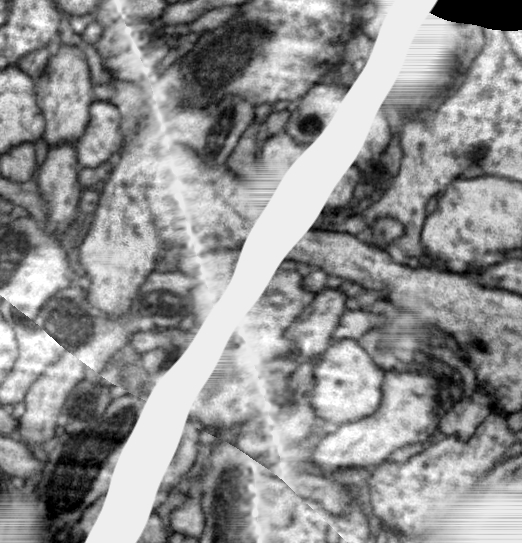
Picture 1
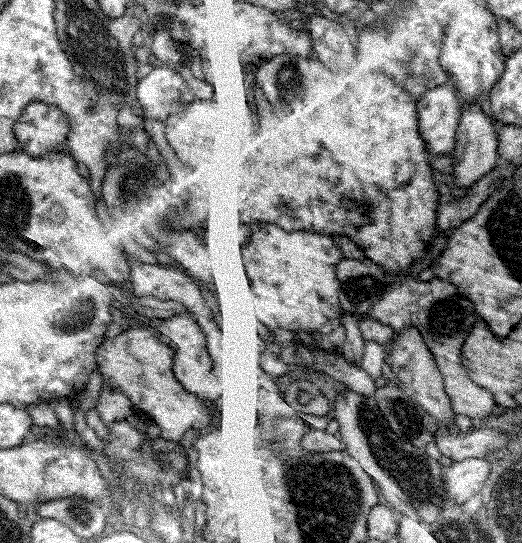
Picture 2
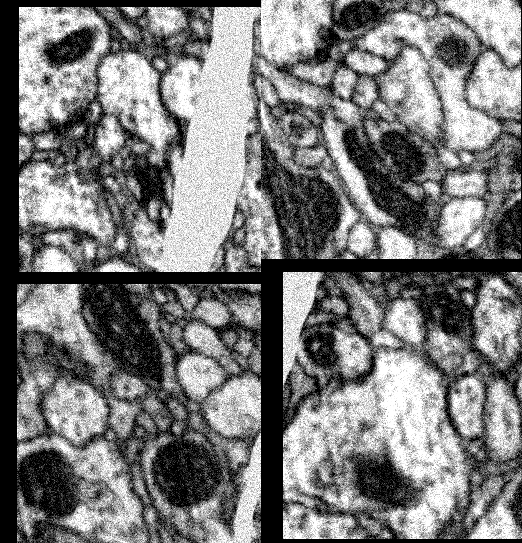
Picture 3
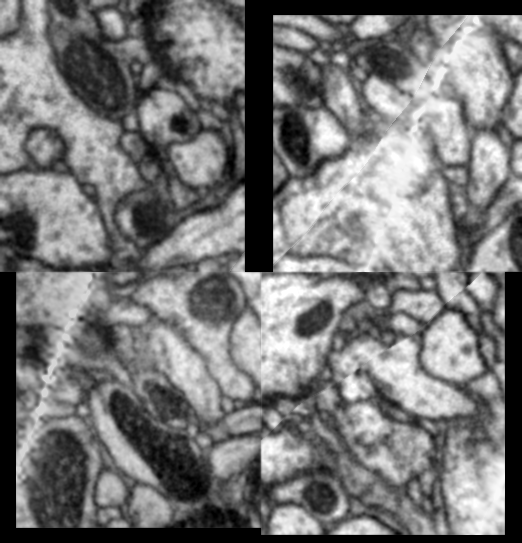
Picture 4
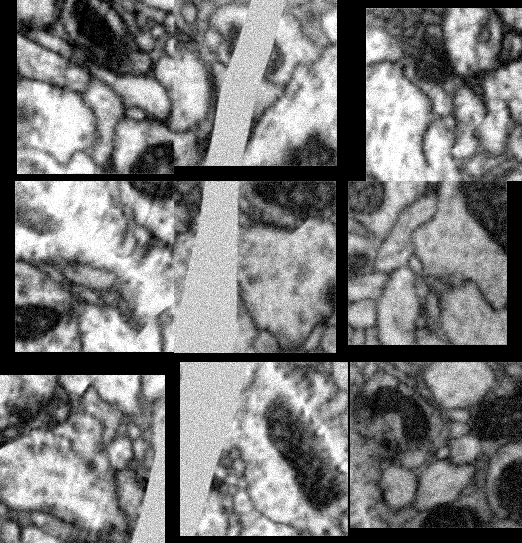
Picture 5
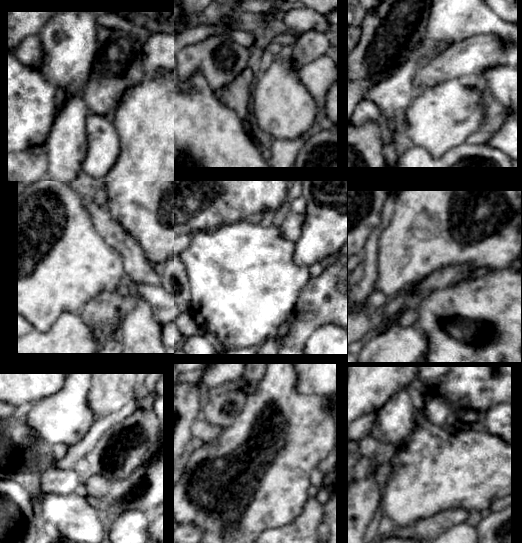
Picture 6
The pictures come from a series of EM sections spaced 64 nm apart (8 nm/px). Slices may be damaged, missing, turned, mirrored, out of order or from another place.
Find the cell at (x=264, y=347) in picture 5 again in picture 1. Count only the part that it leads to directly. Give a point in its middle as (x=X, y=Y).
(x=295, y=422)

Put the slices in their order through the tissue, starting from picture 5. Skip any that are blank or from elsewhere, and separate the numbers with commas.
5, 6, 3, 2, 4, 1

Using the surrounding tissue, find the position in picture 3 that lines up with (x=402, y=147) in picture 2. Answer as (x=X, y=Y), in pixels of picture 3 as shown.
(x=434, y=432)

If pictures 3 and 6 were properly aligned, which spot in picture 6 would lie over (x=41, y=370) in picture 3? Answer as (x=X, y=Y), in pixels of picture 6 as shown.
(x=472, y=77)

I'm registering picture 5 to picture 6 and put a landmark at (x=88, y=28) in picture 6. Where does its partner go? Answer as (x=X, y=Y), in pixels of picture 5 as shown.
(x=453, y=28)

